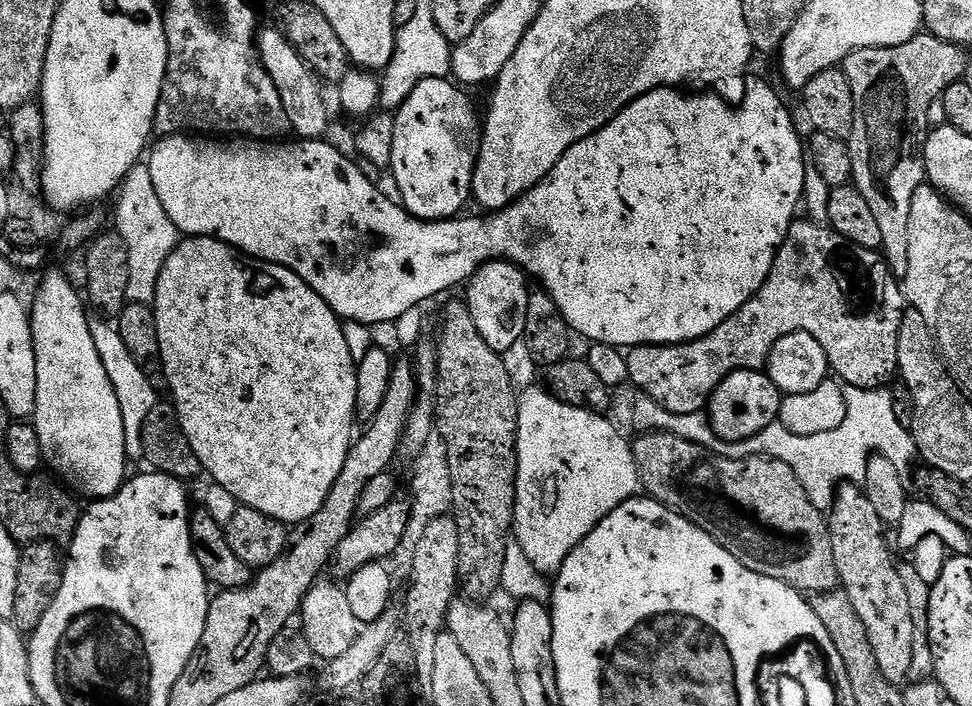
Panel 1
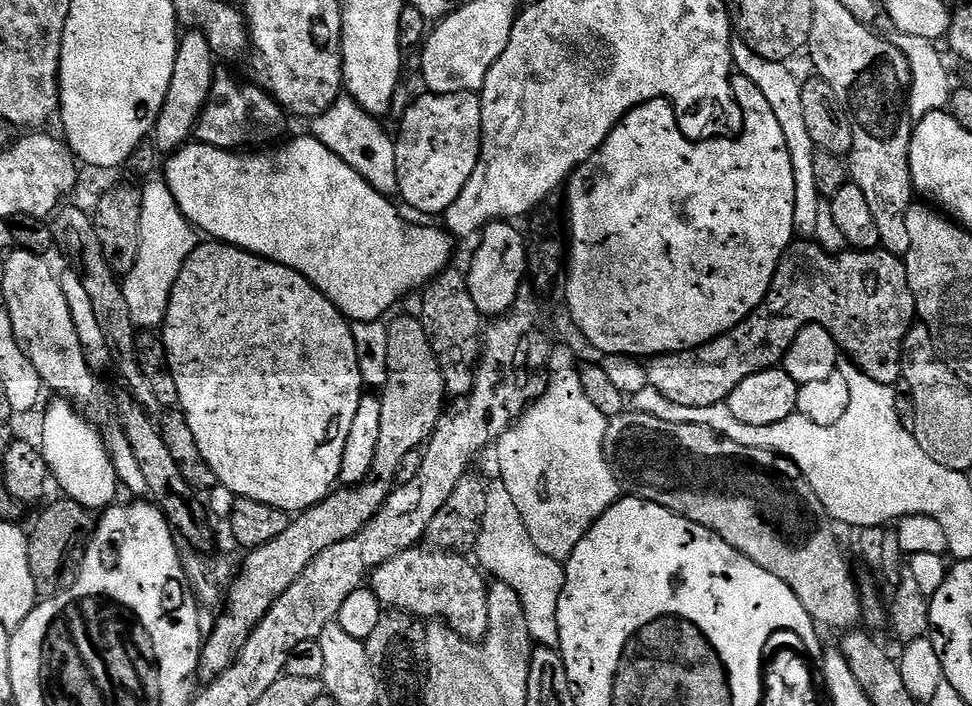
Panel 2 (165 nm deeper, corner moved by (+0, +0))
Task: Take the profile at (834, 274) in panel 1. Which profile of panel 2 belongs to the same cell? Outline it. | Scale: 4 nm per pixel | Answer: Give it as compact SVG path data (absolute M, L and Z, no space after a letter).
M796 242L785 252L778 262L772 288L764 303L741 324L708 344L701 344L699 348L665 352L663 356L651 357L646 364L648 387L658 390L658 394L670 398L670 402L678 406L723 404L738 382L746 382L746 378L754 374L777 367L790 350L794 338L798 338L798 334L808 324L817 324L830 330L841 353L851 363L857 364L867 376L874 378L874 382L899 385L904 374L904 339L917 319L916 299L910 290L907 263L901 257L883 250L844 250L841 256L831 256L826 249L812 243L816 242Z

